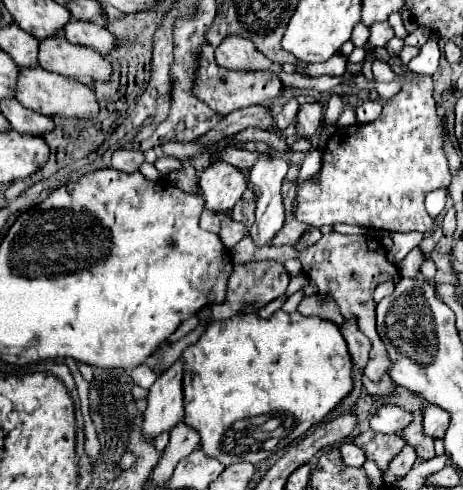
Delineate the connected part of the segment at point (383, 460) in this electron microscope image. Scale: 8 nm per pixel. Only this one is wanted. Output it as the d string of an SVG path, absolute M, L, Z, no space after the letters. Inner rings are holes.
M374 431L360 433L354 443L366 453L366 459L374 461L380 471L386 471L394 455L406 445L400 435L382 435Z

